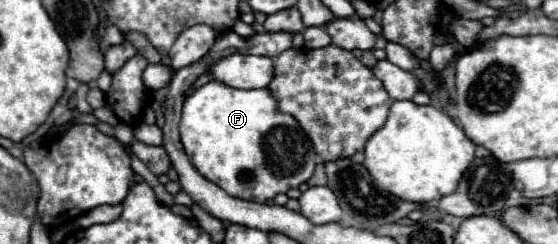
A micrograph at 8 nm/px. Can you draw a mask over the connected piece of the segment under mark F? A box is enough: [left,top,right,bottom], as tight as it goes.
[179,80,315,202]

